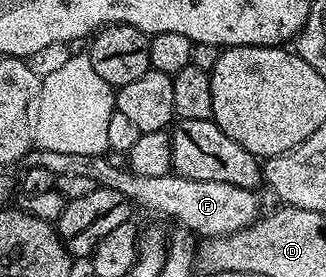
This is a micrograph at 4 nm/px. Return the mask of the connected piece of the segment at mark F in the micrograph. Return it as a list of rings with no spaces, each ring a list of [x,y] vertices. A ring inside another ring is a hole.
[[[43,148],[38,155],[38,164],[46,167],[46,171],[54,171],[56,175],[77,174],[94,179],[99,188],[118,191],[137,206],[153,209],[156,213],[164,212],[166,216],[181,221],[190,232],[197,233],[200,239],[225,237],[242,231],[262,213],[260,201],[253,190],[231,183],[198,182],[197,179],[179,177],[174,172],[158,175],[154,179],[135,177],[127,167],[119,169],[110,166],[104,155],[66,155],[66,151],[46,151]]]

